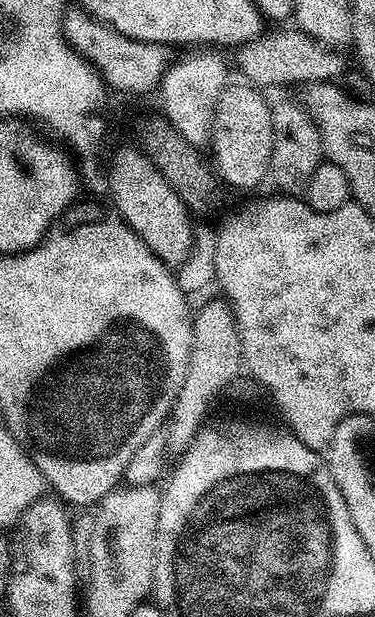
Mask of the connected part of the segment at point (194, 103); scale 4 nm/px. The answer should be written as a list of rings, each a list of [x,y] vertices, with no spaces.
[[[196,46],[191,49],[189,56],[181,60],[173,59],[164,76],[160,79],[158,93],[164,119],[170,121],[174,130],[186,138],[186,142],[197,146],[209,143],[212,134],[212,123],[218,106],[220,89],[229,83],[228,68],[219,56],[217,49],[212,46]]]

